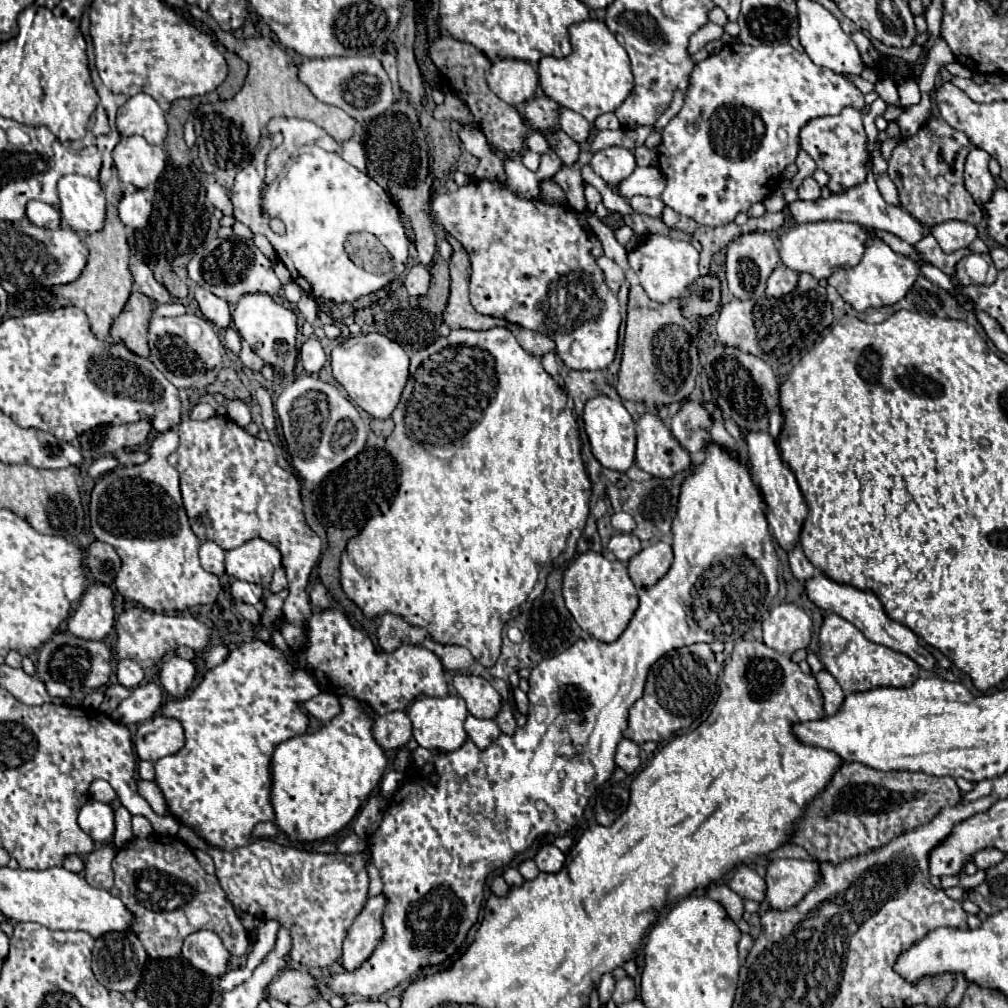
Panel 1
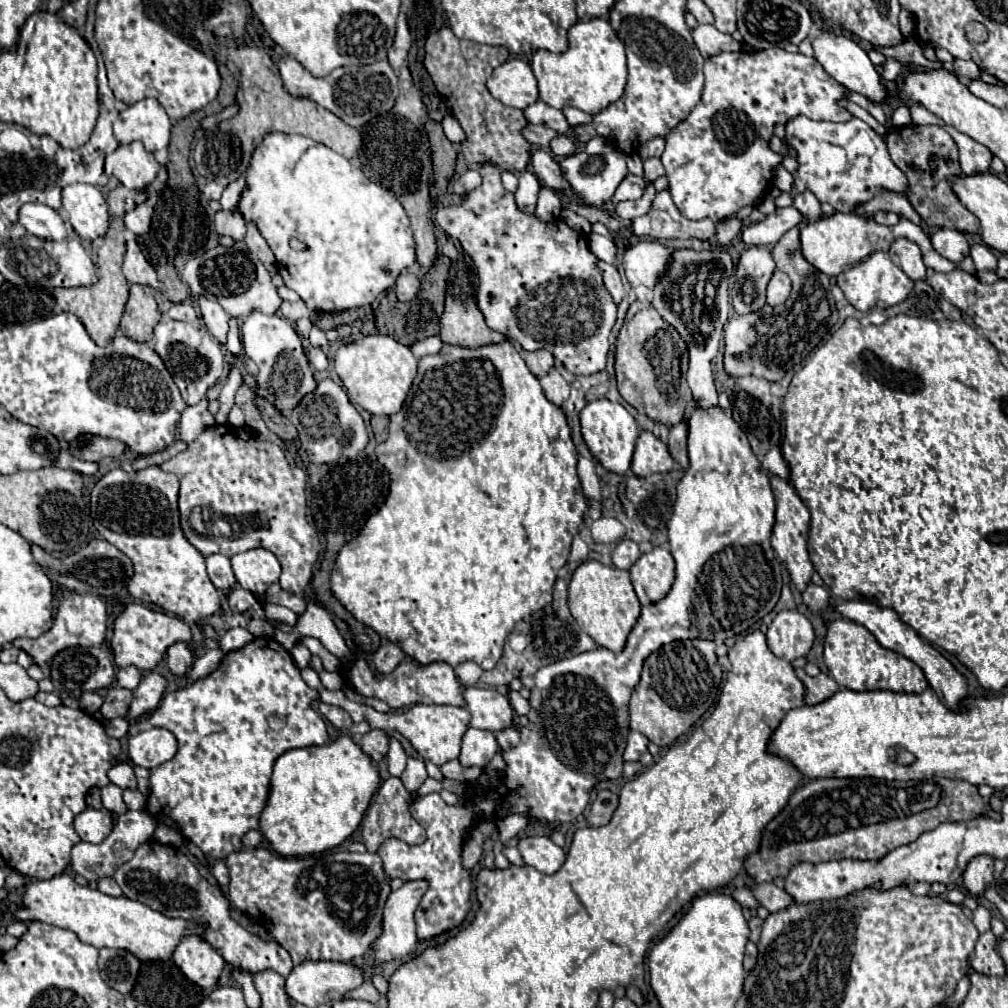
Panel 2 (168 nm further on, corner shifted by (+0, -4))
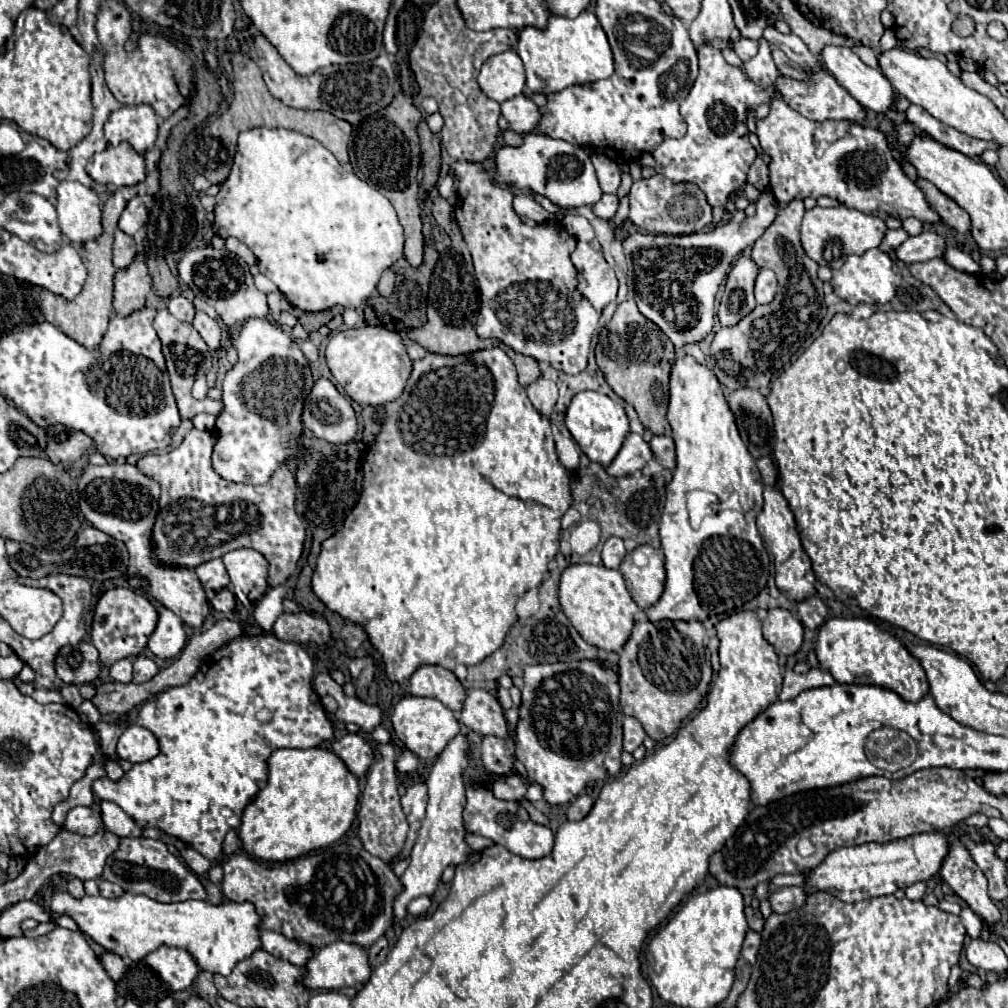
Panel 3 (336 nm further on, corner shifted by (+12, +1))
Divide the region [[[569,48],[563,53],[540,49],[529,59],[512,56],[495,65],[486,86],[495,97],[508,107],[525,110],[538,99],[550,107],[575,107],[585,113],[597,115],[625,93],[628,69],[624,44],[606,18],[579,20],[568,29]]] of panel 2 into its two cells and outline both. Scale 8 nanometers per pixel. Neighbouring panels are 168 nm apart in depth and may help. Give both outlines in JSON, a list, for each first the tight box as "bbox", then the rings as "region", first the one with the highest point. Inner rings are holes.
[{"bbox":[529,18,628,115],"region":[[[606,18],[579,20],[568,29],[569,48],[563,53],[540,49],[529,62],[538,84],[538,95],[555,109],[575,107],[585,113],[597,115],[625,93],[628,69],[624,44]]]},{"bbox":[487,56,539,110],"region":[[[512,56],[495,65],[487,89],[503,105],[525,110],[539,98],[538,84],[527,57]]]}]

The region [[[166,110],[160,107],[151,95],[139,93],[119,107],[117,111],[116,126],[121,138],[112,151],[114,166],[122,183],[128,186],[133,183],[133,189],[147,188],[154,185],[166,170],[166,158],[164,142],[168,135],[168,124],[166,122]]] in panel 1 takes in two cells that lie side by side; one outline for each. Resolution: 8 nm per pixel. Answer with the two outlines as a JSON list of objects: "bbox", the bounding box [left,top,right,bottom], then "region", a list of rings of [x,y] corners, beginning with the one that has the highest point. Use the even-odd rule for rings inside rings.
[{"bbox":[117,94,168,147],"region":[[[136,94],[117,111],[118,132],[123,137],[140,135],[150,145],[163,147],[168,135],[166,112],[151,95]]]},{"bbox":[112,135,166,189],"region":[[[140,135],[121,136],[112,154],[120,180],[125,186],[133,183],[133,189],[154,185],[166,170],[165,148],[150,145]]]}]

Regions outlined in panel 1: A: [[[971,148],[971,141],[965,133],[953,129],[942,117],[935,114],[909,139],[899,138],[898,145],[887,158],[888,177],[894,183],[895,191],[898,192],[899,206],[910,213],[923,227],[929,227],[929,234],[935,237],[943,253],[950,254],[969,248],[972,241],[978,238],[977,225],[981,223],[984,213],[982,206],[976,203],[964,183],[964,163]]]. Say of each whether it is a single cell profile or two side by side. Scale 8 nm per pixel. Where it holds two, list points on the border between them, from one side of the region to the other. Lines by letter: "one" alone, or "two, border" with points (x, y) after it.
A: two, border (976, 228), (968, 222), (950, 219), (939, 222), (930, 230)

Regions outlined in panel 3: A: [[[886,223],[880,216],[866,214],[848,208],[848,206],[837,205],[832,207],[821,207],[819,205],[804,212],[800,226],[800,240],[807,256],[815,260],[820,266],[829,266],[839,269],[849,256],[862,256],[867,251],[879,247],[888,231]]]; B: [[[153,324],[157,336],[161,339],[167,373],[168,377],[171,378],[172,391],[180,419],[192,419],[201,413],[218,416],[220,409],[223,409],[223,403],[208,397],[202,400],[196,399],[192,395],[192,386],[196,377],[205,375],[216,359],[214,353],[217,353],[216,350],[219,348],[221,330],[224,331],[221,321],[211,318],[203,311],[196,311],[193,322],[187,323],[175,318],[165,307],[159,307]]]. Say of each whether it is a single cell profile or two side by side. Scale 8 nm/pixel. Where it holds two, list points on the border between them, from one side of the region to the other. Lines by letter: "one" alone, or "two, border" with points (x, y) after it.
A: one
B: two, border (192, 323), (194, 329), (213, 353)

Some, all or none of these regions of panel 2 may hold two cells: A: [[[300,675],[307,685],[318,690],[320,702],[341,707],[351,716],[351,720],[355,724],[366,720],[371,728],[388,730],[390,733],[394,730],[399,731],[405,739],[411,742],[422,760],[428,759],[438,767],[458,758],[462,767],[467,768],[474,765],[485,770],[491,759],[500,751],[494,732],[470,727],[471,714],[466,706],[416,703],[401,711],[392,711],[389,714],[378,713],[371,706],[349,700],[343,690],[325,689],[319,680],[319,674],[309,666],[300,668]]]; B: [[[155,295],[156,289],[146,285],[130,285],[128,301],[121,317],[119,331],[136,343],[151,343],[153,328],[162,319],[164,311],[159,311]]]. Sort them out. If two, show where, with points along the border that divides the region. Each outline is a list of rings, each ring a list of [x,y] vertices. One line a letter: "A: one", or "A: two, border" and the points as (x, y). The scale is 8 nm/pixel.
A: two, border (469, 725), (461, 737), (458, 757)
B: one

